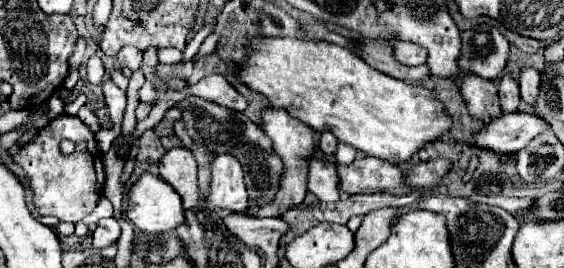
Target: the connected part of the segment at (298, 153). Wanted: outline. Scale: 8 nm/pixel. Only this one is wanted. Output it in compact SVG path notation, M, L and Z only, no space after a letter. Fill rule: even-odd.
M265 107L261 111L263 119L263 133L273 141L273 151L275 155L281 157L283 161L283 173L279 179L279 191L275 193L275 199L271 205L301 205L305 195L307 195L307 171L309 171L309 157L315 151L315 131L301 123L299 119L291 117L287 109L275 109L275 107Z

